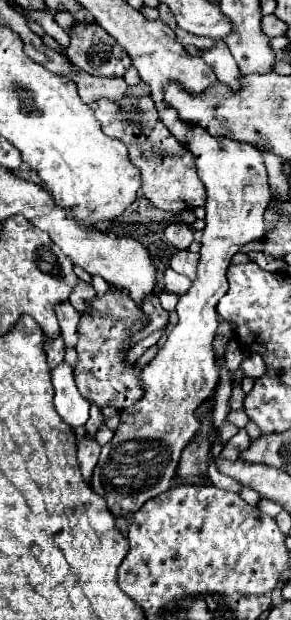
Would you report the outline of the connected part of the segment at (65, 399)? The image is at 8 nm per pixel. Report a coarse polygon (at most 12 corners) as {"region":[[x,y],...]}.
{"region":[[73,367],[51,371],[55,409],[73,429],[89,419],[75,387]]}

